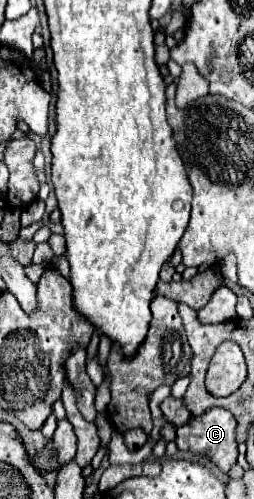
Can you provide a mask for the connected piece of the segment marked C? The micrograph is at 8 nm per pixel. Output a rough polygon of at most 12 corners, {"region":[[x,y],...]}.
{"region":[[226,408],[176,430],[182,452],[224,472],[238,458],[236,418]]}

